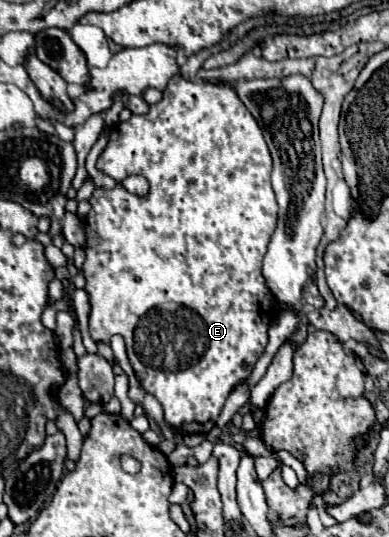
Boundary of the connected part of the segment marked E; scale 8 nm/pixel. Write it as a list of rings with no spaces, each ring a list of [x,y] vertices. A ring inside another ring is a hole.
[[[173,76],[169,80],[167,88],[163,90],[161,98],[163,108],[157,102],[155,106],[151,106],[149,114],[131,116],[127,122],[121,122],[111,130],[109,144],[97,160],[97,168],[115,180],[123,180],[129,174],[141,174],[149,180],[151,192],[145,198],[133,196],[121,186],[117,186],[113,190],[97,188],[93,192],[93,196],[89,198],[91,212],[85,218],[85,232],[87,232],[85,256],[87,258],[85,258],[83,270],[85,270],[85,280],[87,280],[85,290],[89,294],[89,306],[91,306],[91,314],[89,314],[91,338],[95,342],[97,340],[109,342],[109,336],[121,334],[127,344],[129,362],[131,362],[137,378],[141,380],[143,388],[161,402],[163,412],[165,412],[165,422],[185,434],[207,434],[209,428],[215,426],[231,388],[251,374],[249,364],[255,364],[259,360],[259,356],[265,352],[267,328],[279,312],[279,308],[271,300],[271,294],[269,294],[263,274],[261,274],[261,262],[267,252],[267,242],[269,242],[269,236],[275,230],[275,222],[277,222],[277,202],[275,202],[275,194],[271,188],[271,180],[269,180],[271,156],[269,156],[267,142],[265,142],[263,132],[257,126],[255,118],[247,110],[239,112],[241,102],[239,102],[235,90],[229,86],[199,84],[199,82],[187,84],[187,82],[191,82],[191,80]]]

